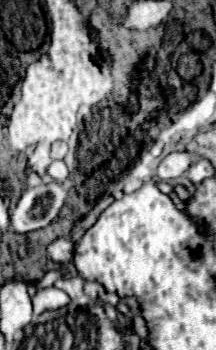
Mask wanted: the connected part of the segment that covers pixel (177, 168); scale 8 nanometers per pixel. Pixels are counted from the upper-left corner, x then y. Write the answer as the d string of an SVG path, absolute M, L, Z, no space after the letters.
M174 151L170 155L166 155L160 165L158 165L158 179L168 181L168 179L176 179L180 177L184 171L188 171L188 167L198 159L198 155L188 153L188 151Z

